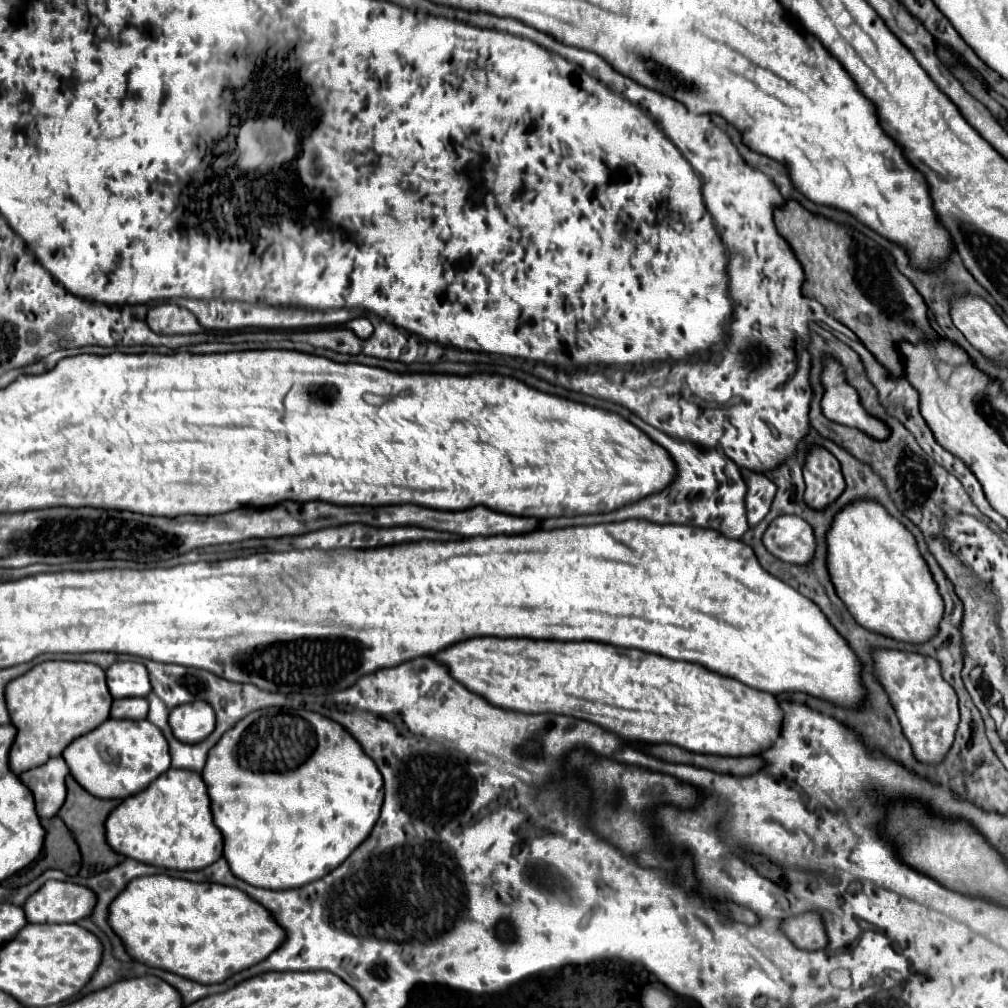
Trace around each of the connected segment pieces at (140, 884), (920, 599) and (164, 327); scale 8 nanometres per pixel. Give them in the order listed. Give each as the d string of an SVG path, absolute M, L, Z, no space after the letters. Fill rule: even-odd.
M147 875L133 879L109 907L109 923L123 939L129 955L149 967L159 967L199 983L223 983L231 975L261 963L287 939L285 929L269 909L237 887L219 883L193 883L169 875Z
M855 501L837 513L833 527L827 533L827 545L827 567L837 595L843 599L859 625L907 643L925 643L937 633L939 621L943 617L943 599L929 573L929 567L915 545L915 537L879 503Z
M171 303L151 307L147 313L147 325L161 335L193 335L205 331L191 311Z

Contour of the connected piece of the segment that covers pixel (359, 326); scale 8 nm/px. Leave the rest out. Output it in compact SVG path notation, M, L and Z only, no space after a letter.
M357 317L357 319L349 321L345 327L351 329L353 333L357 333L357 337L361 337L361 339L369 339L373 333L373 325L367 317Z

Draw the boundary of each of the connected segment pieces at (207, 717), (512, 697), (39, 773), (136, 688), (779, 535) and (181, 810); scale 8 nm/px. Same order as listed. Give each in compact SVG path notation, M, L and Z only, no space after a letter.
M207 701L177 705L169 713L173 735L183 743L199 743L215 729L215 713Z
M475 637L451 645L435 655L437 661L451 669L451 675L469 691L489 699L489 703L519 713L559 713L571 715L627 739L643 743L671 743L693 753L745 757L757 755L777 743L783 711L771 693L757 691L733 677L713 673L697 663L675 661L597 641L533 641L533 639L499 639Z
M53 757L45 765L19 775L19 779L33 791L41 819L49 819L61 809L67 791L65 775L69 775L69 767L63 757Z
M117 661L107 669L107 685L115 699L145 697L151 693L149 673L143 663Z
M793 515L777 517L763 535L763 543L781 561L791 565L809 565L815 557L817 541L807 521Z
M169 769L153 785L127 797L109 813L105 829L107 843L117 853L163 869L197 871L223 855L223 835L213 823L207 787L201 773L189 769Z

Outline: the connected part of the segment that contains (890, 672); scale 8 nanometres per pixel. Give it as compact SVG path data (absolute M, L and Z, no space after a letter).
M873 649L871 657L873 675L887 691L889 701L901 721L903 733L913 745L915 757L925 763L939 763L949 751L959 723L957 693L947 681L943 681L939 661L897 649L893 649L893 653L877 653L877 649Z

